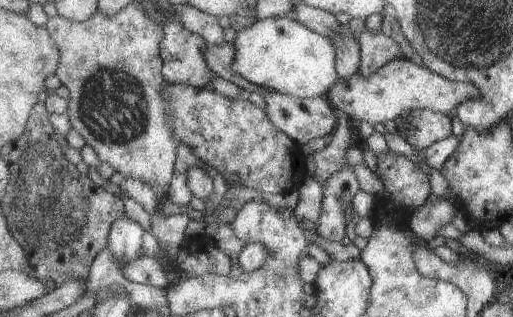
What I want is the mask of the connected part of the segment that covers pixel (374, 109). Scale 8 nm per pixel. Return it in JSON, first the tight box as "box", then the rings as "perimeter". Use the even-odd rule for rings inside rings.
{"box":[327,57,483,128],"perimeter":[[[406,57],[389,61],[368,77],[362,77],[360,73],[346,79],[339,77],[327,94],[336,110],[343,111],[351,118],[360,119],[361,122],[370,122],[377,128],[414,109],[432,109],[432,111],[452,116],[464,99],[468,99],[468,97],[474,99],[480,95],[483,93],[478,89],[478,85],[450,81],[447,77],[434,73],[428,67],[420,67],[420,65],[412,63]]]}

